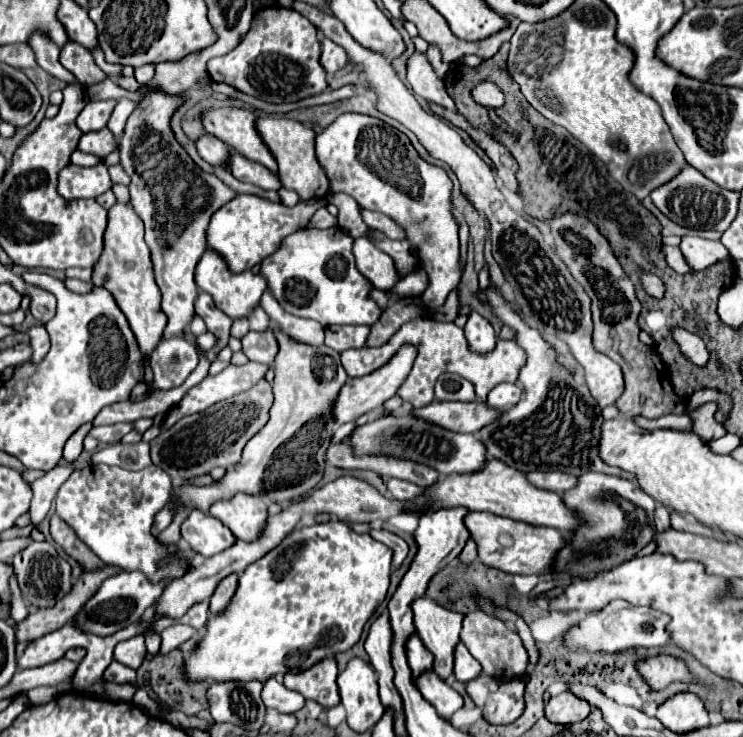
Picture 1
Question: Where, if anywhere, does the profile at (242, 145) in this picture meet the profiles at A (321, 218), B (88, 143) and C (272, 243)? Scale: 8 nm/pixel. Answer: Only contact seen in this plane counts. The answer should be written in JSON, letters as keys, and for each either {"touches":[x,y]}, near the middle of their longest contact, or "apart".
{"A":"apart","B":"apart","C":"apart"}

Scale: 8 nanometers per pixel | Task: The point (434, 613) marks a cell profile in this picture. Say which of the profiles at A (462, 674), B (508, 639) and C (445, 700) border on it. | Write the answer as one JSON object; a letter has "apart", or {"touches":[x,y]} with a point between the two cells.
{"A":{"touches":[453,659]},"B":{"touches":[461,627]},"C":{"touches":[439,676]}}

